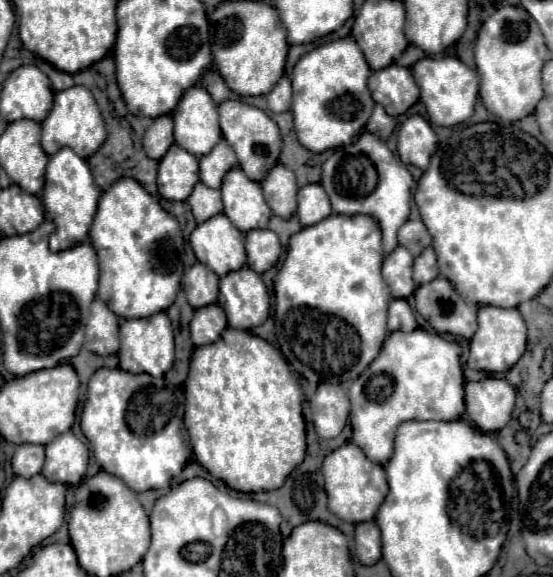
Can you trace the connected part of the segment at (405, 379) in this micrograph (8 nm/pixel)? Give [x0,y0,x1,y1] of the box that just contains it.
[350,328,464,420]

